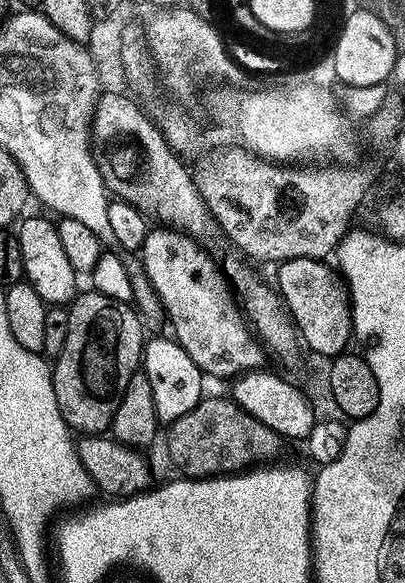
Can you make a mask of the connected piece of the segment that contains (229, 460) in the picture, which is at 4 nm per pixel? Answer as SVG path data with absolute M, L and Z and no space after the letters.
M202 398L200 403L191 409L191 413L183 413L175 422L168 424L169 436L165 439L165 447L169 450L169 459L178 467L182 476L190 479L209 479L215 475L231 475L258 465L268 464L281 451L283 439L273 432L262 421L257 420L249 412L245 412L232 398Z

